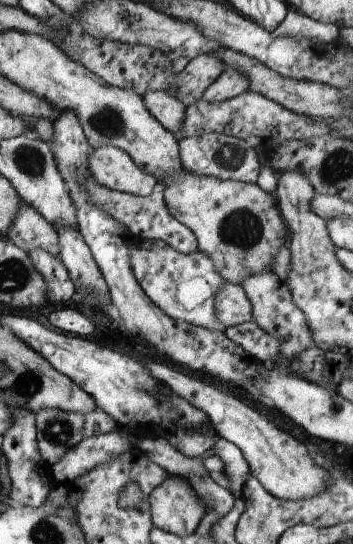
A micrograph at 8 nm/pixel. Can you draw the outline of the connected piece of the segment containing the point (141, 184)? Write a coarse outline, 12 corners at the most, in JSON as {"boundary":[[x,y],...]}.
{"boundary":[[125,150],[92,151],[90,174],[100,186],[150,196],[158,180]]}

